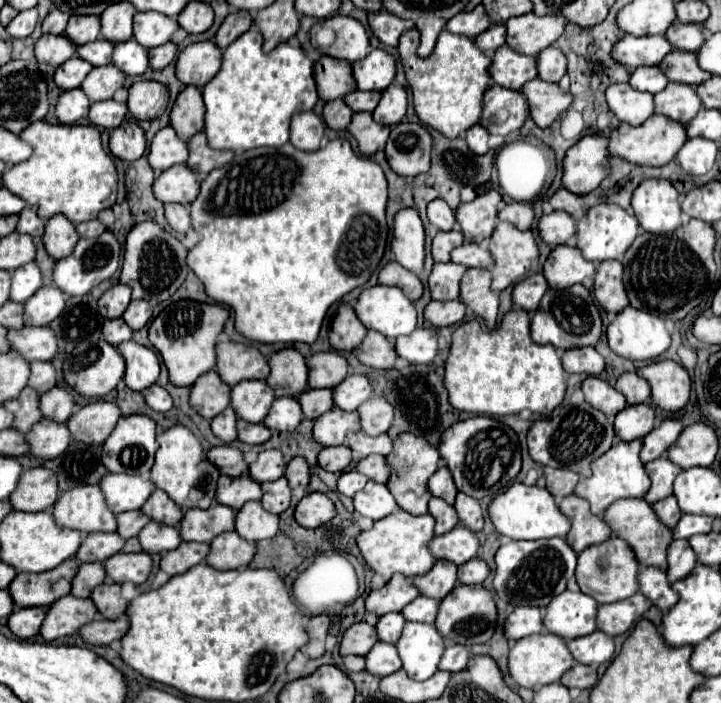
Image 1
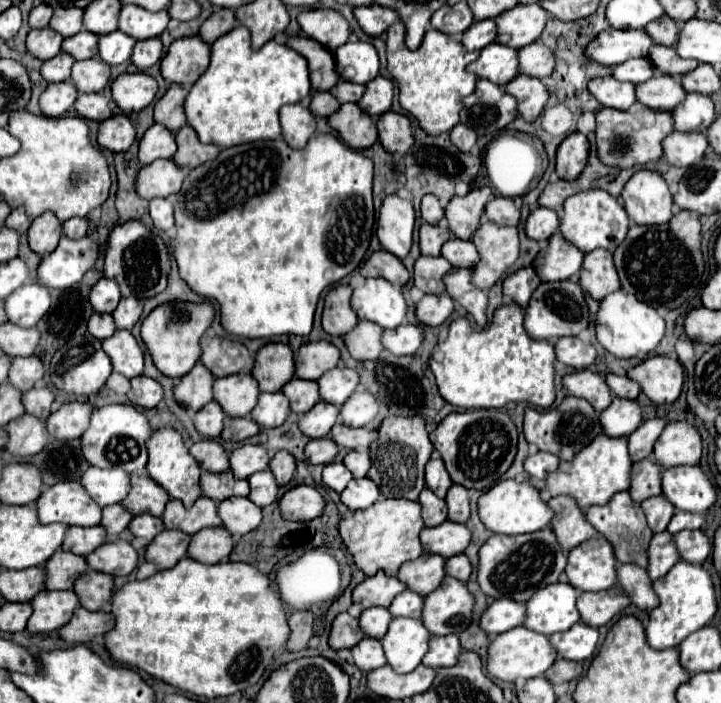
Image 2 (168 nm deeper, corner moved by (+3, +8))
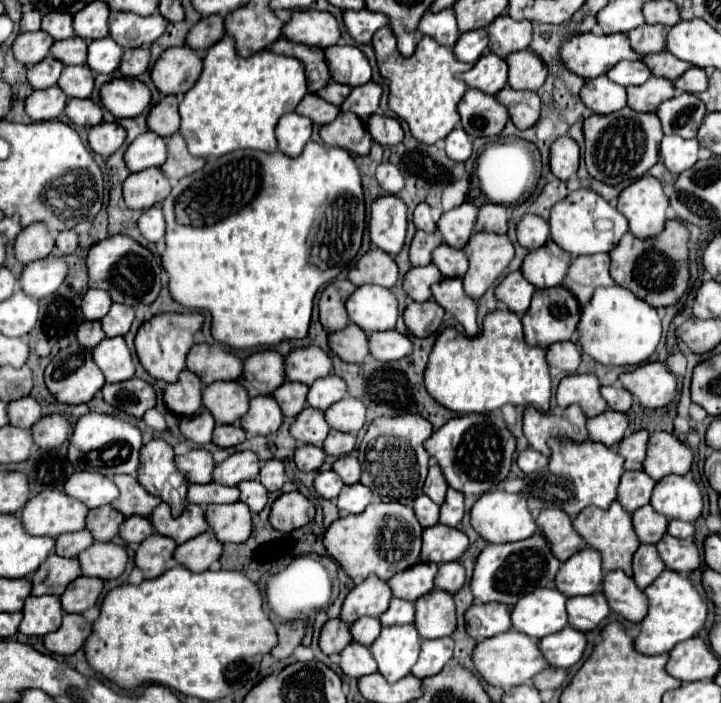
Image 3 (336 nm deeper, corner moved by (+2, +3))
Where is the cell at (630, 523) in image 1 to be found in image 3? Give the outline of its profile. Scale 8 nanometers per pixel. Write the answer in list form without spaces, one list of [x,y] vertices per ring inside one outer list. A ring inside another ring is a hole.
[[[612,502],[608,510],[602,510],[602,508],[584,508],[576,520],[572,522],[574,530],[584,538],[584,542],[590,546],[590,548],[596,548],[600,552],[600,558],[602,558],[602,570],[604,572],[610,572],[610,570],[624,570],[628,576],[632,576],[632,556],[634,556],[634,550],[640,546],[638,544],[638,538],[634,536],[634,526],[632,526],[632,516],[618,504],[618,502]]]

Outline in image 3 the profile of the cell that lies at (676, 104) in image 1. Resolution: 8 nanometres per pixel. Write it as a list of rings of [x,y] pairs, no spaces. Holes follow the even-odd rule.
[[[650,78],[642,86],[628,86],[628,106],[636,112],[656,112],[662,100],[674,96],[674,86],[666,78]]]

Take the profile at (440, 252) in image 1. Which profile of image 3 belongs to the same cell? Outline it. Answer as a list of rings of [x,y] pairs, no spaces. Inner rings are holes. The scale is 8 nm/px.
[[[418,230],[412,238],[412,244],[410,244],[410,264],[412,266],[426,266],[432,262],[432,250],[442,244],[442,238],[438,232],[434,234],[428,234],[428,232],[422,232]]]

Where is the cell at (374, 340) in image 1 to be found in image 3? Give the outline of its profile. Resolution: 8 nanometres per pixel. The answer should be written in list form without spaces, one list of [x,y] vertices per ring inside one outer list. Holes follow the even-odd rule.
[[[348,324],[344,330],[330,332],[328,346],[344,362],[352,362],[352,364],[360,364],[368,356],[366,332],[362,328],[358,328],[356,324]]]

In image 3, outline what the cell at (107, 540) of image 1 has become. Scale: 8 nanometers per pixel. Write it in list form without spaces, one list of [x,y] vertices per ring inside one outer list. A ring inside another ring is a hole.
[[[78,530],[72,534],[60,534],[56,538],[56,554],[66,556],[66,558],[74,558],[82,550],[86,550],[92,542],[94,540],[92,540],[90,532],[86,532],[86,530]]]

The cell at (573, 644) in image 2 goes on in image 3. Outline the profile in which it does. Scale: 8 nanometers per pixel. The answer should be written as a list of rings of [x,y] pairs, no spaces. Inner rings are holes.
[[[566,626],[560,632],[540,638],[538,648],[550,666],[570,668],[582,658],[584,648],[586,648],[586,638],[582,632]]]

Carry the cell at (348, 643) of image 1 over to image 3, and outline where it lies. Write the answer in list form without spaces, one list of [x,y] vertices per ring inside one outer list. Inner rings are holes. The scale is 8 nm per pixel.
[[[334,618],[334,620],[328,620],[324,626],[322,626],[322,632],[320,632],[320,650],[324,654],[338,654],[342,652],[342,648],[346,648],[346,644],[352,642],[352,636],[350,636],[350,628]]]

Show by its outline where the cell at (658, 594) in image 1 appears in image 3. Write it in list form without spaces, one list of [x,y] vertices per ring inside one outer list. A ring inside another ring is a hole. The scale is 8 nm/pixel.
[[[606,572],[602,580],[602,592],[610,610],[630,622],[640,622],[648,612],[648,600],[644,592],[624,572]]]

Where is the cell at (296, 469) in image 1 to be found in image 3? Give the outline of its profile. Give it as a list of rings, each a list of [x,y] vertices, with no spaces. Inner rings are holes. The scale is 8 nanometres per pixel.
[[[266,460],[260,468],[260,476],[258,476],[260,484],[274,492],[274,490],[280,490],[282,484],[284,484],[284,464],[280,460]]]

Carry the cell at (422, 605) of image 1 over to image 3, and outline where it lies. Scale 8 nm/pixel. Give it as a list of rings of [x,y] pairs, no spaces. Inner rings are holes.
[[[392,598],[390,608],[380,616],[382,626],[396,626],[396,624],[412,624],[414,622],[414,604],[408,600]]]

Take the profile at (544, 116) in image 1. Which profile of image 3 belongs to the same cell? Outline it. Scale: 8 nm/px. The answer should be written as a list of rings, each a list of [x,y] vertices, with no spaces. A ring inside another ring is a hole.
[[[504,86],[496,94],[496,100],[504,104],[510,120],[520,130],[532,128],[540,118],[540,98],[536,92],[518,92],[510,86]]]

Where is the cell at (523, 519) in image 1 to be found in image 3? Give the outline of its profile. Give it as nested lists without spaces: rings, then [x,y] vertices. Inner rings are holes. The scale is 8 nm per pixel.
[[[504,490],[496,492],[486,492],[482,494],[472,510],[470,510],[470,524],[472,528],[490,544],[502,544],[502,542],[518,542],[524,538],[530,538],[538,526],[534,524],[534,518],[528,510],[526,498],[522,494],[508,494]]]

